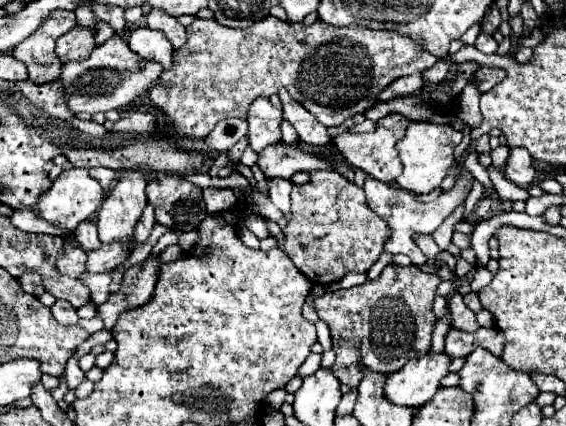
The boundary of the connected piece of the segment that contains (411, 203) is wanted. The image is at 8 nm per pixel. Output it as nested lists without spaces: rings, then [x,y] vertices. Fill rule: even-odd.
[[[462,168],[456,184],[442,192],[434,202],[418,202],[416,194],[414,192],[406,192],[402,188],[394,188],[390,184],[382,184],[374,178],[366,178],[366,184],[364,184],[364,192],[366,192],[366,200],[368,200],[368,206],[382,218],[388,222],[388,228],[390,228],[390,238],[386,240],[384,244],[384,252],[390,252],[390,254],[406,254],[410,256],[412,264],[414,266],[420,266],[426,262],[424,254],[420,252],[420,248],[414,244],[412,236],[418,233],[432,234],[442,222],[446,216],[450,216],[450,212],[462,204],[468,196],[468,192],[472,190],[472,184],[474,184],[474,176],[470,170]]]

